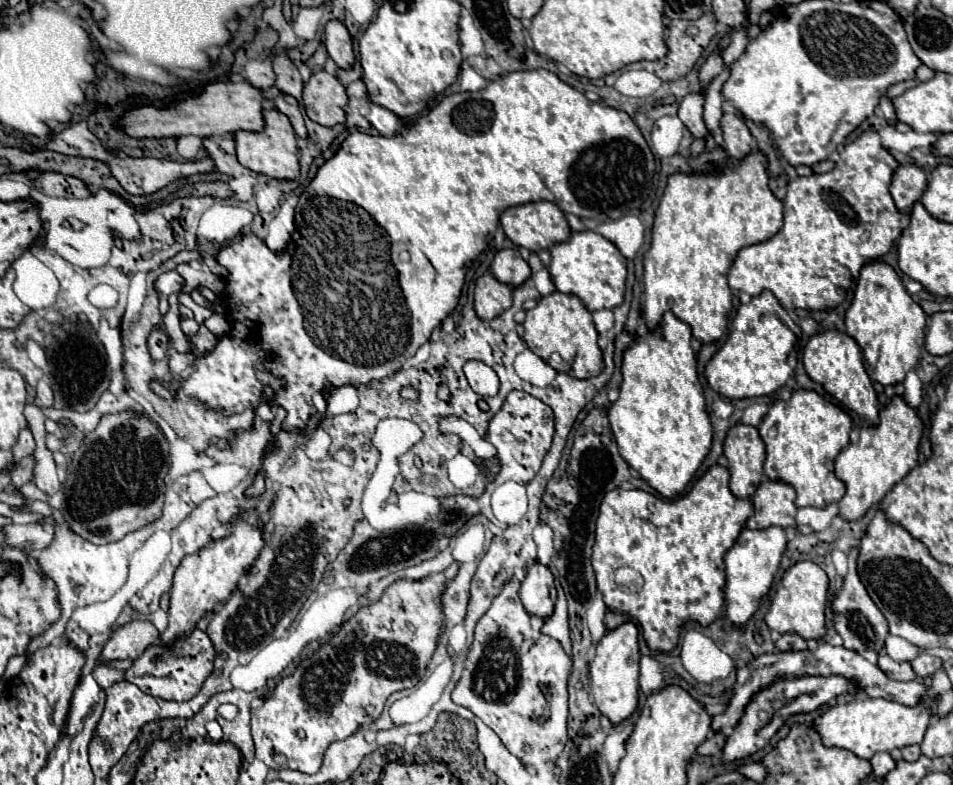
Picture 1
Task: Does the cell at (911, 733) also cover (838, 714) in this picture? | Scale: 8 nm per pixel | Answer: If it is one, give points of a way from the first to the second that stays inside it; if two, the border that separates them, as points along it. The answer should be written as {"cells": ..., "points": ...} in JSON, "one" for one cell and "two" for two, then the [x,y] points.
{"cells":"one","points":[[874,723]]}

